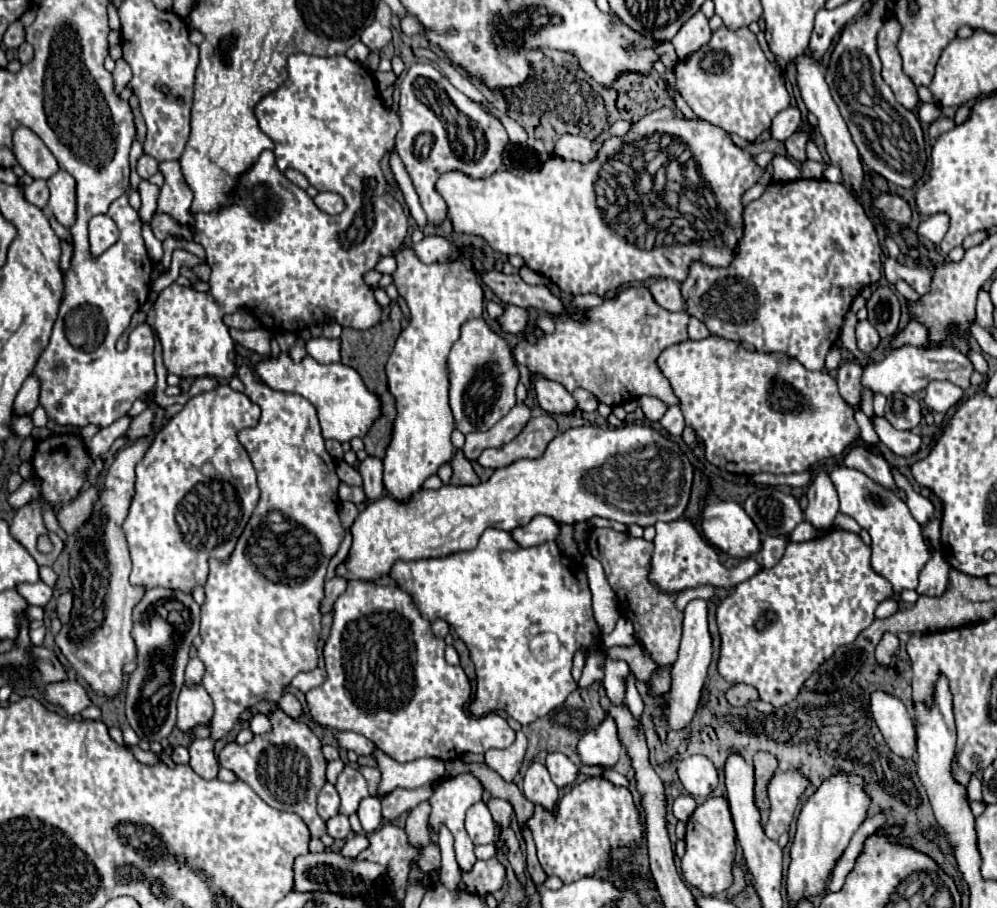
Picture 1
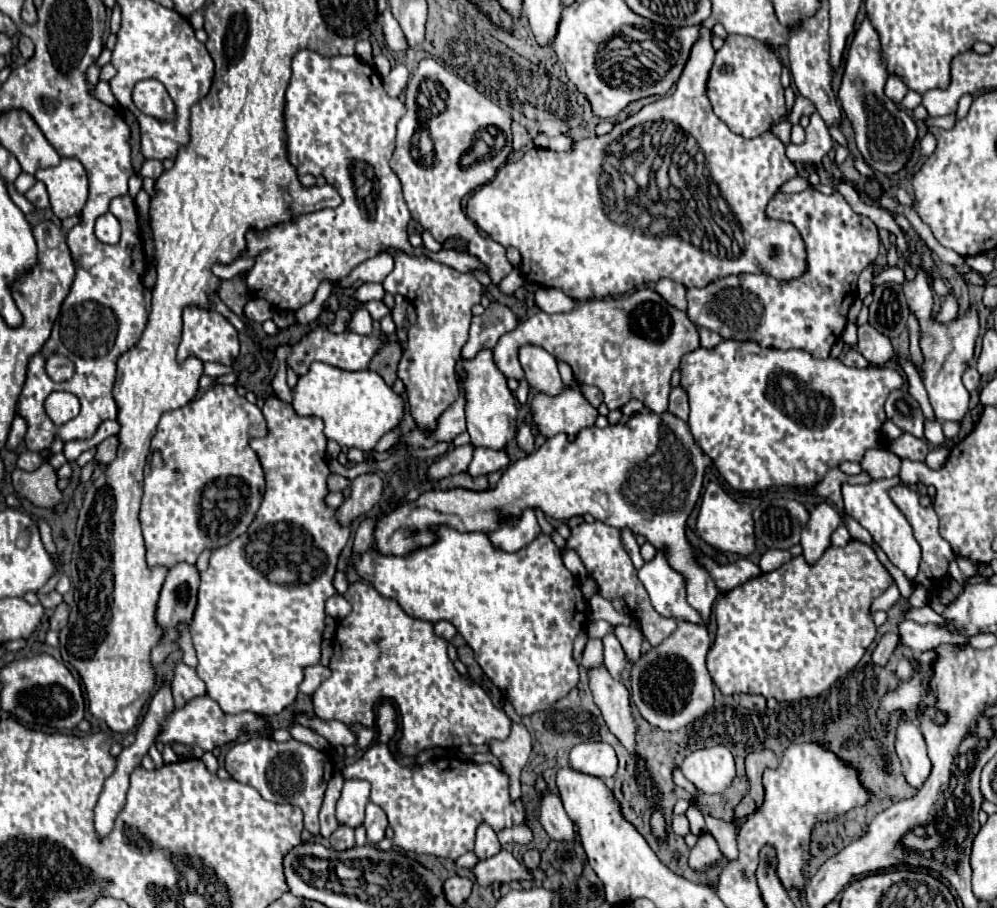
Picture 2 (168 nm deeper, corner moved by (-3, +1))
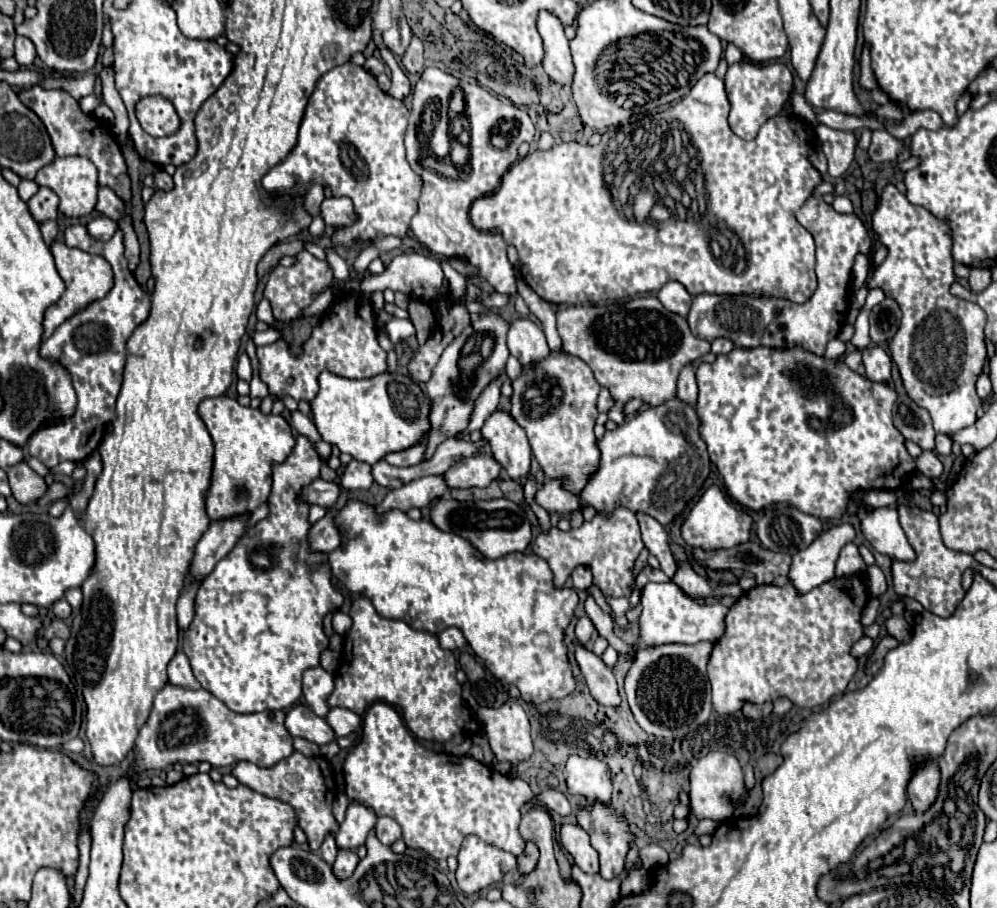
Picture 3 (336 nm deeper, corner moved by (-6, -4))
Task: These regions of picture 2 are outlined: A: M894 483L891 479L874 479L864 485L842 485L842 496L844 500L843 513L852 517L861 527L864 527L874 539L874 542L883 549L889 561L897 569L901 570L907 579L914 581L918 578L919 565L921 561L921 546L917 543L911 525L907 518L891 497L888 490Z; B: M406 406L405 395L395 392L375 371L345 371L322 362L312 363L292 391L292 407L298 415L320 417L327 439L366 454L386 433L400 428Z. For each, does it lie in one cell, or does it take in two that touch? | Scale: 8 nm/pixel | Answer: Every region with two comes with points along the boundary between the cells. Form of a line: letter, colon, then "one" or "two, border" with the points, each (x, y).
A: one
B: one

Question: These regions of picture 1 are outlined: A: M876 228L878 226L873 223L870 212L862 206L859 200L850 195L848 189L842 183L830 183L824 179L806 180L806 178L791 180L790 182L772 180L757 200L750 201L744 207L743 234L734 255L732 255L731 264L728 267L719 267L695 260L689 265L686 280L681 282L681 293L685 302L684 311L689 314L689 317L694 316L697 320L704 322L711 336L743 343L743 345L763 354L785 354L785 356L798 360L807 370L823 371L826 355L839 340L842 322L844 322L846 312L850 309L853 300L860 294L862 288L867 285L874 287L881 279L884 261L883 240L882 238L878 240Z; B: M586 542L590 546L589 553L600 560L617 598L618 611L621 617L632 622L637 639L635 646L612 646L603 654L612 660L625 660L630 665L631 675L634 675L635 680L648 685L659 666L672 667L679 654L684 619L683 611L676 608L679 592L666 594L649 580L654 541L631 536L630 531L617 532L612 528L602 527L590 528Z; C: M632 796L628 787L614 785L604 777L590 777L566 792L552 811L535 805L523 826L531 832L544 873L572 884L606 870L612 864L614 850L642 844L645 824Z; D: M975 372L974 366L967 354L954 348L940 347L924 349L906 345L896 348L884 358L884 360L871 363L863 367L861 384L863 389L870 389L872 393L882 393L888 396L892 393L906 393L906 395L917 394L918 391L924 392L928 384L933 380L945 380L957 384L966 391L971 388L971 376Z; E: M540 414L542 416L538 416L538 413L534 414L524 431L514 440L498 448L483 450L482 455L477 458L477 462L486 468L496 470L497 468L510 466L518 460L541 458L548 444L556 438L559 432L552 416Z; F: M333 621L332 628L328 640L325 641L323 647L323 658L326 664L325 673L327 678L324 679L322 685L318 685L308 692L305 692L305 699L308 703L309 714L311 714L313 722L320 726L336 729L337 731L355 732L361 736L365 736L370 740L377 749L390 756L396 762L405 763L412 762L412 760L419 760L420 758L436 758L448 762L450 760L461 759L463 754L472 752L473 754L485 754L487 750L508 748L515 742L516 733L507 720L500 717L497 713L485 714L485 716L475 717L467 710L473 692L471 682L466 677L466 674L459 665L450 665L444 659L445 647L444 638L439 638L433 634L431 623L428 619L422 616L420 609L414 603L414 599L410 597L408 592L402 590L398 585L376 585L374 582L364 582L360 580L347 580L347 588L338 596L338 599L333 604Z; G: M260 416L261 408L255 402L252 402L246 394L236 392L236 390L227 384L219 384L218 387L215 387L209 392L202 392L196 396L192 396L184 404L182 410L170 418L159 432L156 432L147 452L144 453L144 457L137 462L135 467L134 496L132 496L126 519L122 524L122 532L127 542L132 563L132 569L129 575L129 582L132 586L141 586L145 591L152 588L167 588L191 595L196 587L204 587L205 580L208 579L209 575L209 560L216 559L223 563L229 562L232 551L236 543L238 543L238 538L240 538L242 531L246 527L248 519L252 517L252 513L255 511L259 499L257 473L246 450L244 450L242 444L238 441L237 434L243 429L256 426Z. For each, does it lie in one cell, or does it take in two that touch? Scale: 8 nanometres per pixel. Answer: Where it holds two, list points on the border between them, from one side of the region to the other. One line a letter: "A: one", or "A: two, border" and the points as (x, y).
A: one
B: two, border (637, 643), (648, 654), (659, 665)
C: one
D: one
E: one
F: one
G: one

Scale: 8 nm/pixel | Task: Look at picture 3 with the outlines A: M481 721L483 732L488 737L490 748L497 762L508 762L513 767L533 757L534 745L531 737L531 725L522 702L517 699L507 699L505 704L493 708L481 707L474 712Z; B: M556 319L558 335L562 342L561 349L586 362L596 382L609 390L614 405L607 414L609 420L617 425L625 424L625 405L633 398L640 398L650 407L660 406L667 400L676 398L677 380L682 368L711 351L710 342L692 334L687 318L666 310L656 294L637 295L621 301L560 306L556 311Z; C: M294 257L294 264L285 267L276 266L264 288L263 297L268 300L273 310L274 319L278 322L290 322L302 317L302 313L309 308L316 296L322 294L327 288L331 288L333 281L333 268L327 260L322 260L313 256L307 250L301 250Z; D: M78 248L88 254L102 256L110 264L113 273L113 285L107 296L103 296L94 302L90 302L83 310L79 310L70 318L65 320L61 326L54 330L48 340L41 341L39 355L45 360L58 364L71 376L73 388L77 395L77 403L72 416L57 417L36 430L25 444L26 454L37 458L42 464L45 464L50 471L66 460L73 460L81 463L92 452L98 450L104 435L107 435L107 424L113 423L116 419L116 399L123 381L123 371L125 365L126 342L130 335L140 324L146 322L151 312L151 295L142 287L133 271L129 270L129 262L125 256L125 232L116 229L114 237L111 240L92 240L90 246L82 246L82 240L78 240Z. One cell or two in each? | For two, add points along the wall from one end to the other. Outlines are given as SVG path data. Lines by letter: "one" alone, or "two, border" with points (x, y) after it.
A: one
B: one
C: one
D: one

